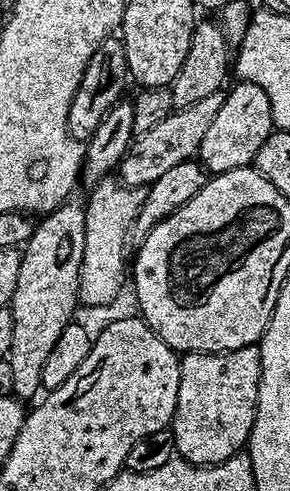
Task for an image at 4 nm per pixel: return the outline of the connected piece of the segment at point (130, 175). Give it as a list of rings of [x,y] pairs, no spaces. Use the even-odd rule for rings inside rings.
[[[223,92],[206,95],[206,99],[198,99],[198,103],[185,109],[176,109],[151,131],[139,134],[120,161],[119,180],[129,187],[147,187],[160,176],[166,175],[170,167],[178,167],[178,163],[193,160],[199,154],[202,139],[206,139],[206,131],[210,123],[214,123],[214,115],[218,115],[224,99]]]

